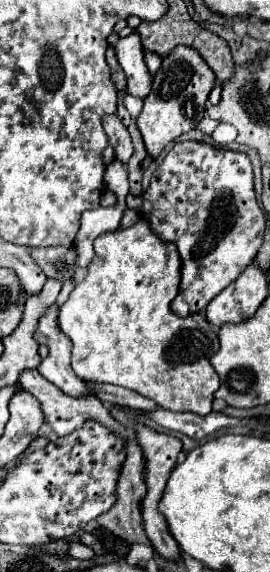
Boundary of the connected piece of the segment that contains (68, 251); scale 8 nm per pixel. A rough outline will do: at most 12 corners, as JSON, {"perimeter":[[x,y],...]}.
{"perimeter":[[74,246],[32,248],[46,278],[76,278]]}

